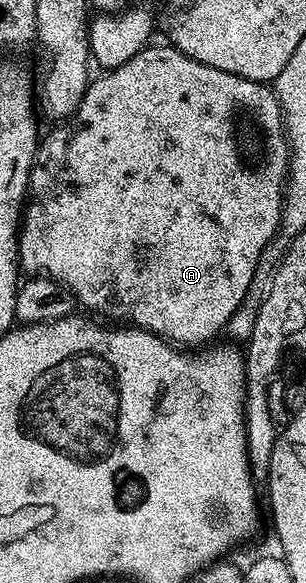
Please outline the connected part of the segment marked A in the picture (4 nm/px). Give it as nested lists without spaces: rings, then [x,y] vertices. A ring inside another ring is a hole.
[[[144,47],[135,56],[128,58],[128,62],[98,74],[102,76],[95,75],[86,87],[84,98],[74,115],[51,127],[54,129],[50,136],[41,137],[38,151],[34,154],[34,164],[30,167],[28,199],[18,229],[18,262],[23,273],[45,274],[49,279],[58,281],[81,307],[83,304],[87,308],[87,313],[99,312],[100,315],[107,316],[102,318],[110,322],[121,321],[118,319],[126,316],[127,325],[154,332],[175,346],[206,346],[215,339],[213,336],[221,328],[223,331],[229,325],[238,307],[251,295],[250,283],[258,272],[262,251],[282,228],[286,177],[290,171],[290,141],[286,135],[286,126],[282,123],[282,111],[273,87],[260,80],[240,78],[236,74],[204,66],[198,60],[188,58],[179,48],[154,47]],[[158,124],[162,124],[166,131],[166,144],[178,164],[170,164],[167,168],[157,168],[154,164],[147,168],[133,168],[126,164],[129,156],[138,156],[141,152],[150,160],[165,154],[165,146],[158,141]],[[62,179],[70,184],[58,184]]]

